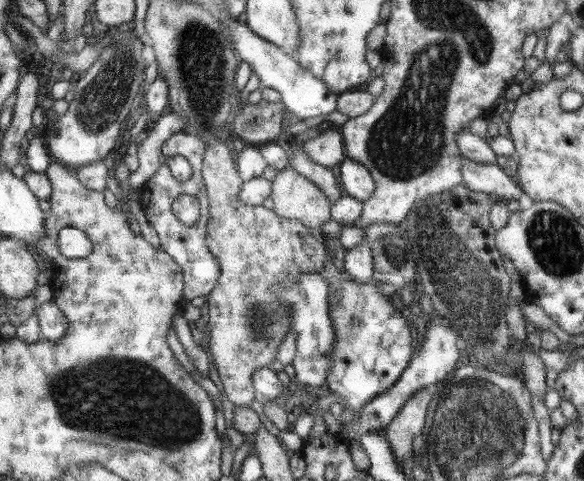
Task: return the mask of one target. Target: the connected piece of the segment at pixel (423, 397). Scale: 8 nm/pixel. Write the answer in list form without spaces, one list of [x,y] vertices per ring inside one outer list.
[[[422,387],[405,403],[396,418],[386,426],[386,439],[390,441],[394,457],[398,461],[410,464],[414,457],[412,450],[413,439],[422,433],[426,425],[426,411],[432,399],[432,388]]]

